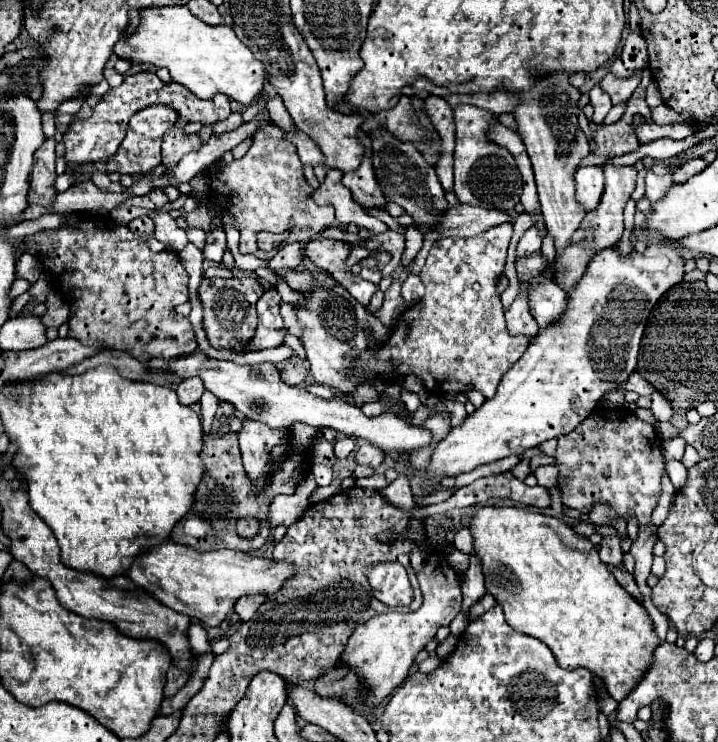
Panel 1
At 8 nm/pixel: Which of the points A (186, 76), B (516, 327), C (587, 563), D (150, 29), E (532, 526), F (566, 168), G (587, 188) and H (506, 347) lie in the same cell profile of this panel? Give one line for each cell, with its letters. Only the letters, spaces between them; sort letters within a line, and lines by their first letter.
A D
B
C E
F
G
H

